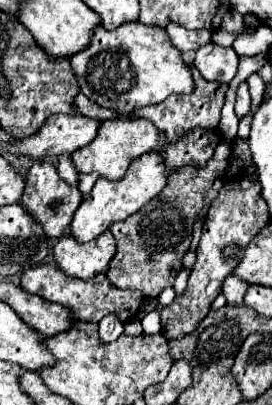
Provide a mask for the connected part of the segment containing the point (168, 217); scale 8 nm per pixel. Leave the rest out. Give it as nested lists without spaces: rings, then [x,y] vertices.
[[[221,142],[215,148],[215,154],[211,156],[211,162],[207,162],[207,166],[203,166],[203,168],[183,166],[183,168],[171,172],[169,174],[169,184],[167,184],[167,188],[159,196],[155,196],[151,202],[147,202],[131,218],[115,222],[109,228],[111,234],[117,240],[117,252],[111,258],[111,262],[107,266],[107,272],[105,272],[113,286],[117,286],[117,288],[135,288],[135,290],[141,290],[145,294],[145,298],[157,298],[163,288],[173,284],[175,276],[181,270],[181,258],[189,250],[189,244],[191,244],[191,238],[193,238],[193,224],[195,224],[195,220],[207,214],[211,202],[217,198],[219,186],[223,186],[223,172],[227,168],[229,150],[231,150],[229,142]]]

